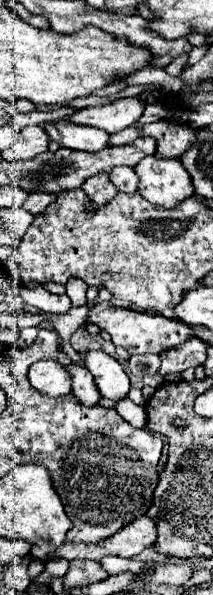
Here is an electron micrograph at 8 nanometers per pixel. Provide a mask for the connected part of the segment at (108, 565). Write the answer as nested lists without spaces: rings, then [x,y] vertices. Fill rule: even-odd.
[[[117,556],[104,557],[99,561],[99,563],[109,575],[115,575],[125,571],[139,574],[143,572],[143,569],[145,569],[144,563],[137,563],[137,560],[129,560]]]

